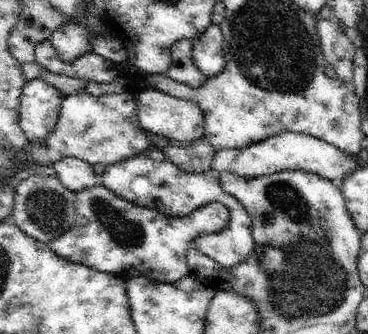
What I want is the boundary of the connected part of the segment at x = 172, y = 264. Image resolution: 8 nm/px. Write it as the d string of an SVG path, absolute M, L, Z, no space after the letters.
M99 184L75 194L75 221L67 233L49 245L55 255L79 265L122 278L149 277L153 281L174 284L188 276L186 255L191 241L221 231L229 221L229 210L211 202L196 208L187 217L167 217L157 209L139 207Z

